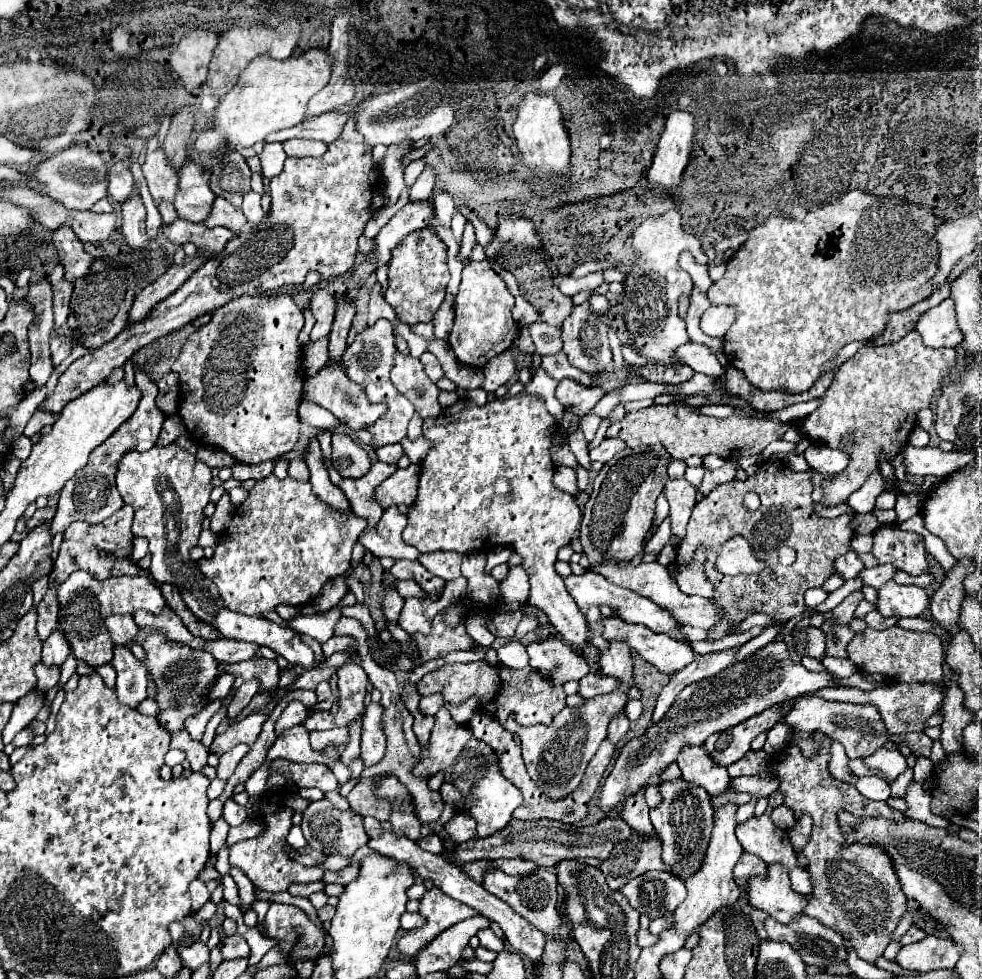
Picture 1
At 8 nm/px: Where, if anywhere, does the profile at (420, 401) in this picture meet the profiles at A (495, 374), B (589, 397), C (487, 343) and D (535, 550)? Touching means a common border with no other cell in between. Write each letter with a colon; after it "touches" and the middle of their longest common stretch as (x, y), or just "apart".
A: apart
B: apart
C: apart
D: touches (435, 417)

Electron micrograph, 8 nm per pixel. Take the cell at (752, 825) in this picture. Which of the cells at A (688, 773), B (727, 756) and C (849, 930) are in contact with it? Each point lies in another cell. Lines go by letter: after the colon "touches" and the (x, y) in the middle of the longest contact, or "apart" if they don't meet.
A: apart
B: apart
C: touches (810, 881)

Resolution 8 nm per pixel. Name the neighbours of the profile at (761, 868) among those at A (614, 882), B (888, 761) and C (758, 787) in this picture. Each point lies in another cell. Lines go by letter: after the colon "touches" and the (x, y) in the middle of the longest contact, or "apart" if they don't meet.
A: apart
B: apart
C: apart

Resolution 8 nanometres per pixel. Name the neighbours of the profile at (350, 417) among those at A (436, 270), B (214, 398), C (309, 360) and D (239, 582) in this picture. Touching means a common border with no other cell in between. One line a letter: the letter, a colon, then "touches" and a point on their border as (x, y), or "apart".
A: apart
B: touches (302, 388)
C: touches (319, 371)
D: apart

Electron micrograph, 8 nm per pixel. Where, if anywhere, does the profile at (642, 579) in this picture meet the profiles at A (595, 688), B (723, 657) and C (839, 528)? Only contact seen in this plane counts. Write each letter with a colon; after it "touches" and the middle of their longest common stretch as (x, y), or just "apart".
A: apart
B: apart
C: touches (718, 613)

